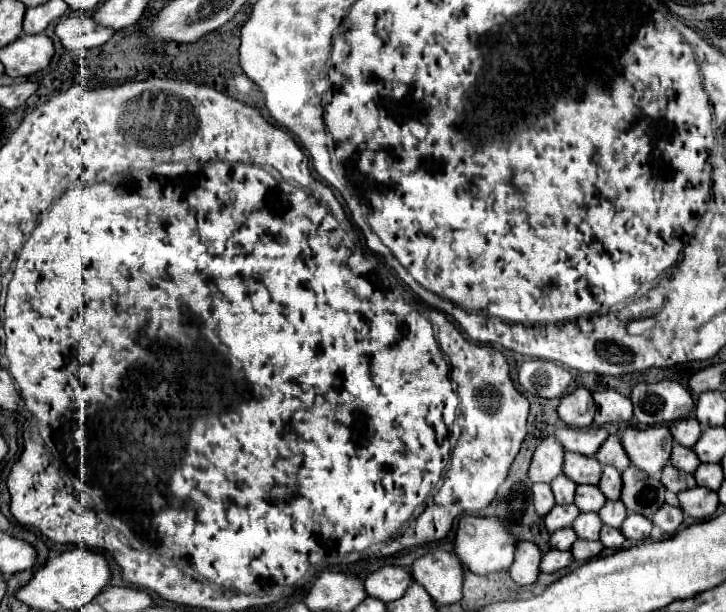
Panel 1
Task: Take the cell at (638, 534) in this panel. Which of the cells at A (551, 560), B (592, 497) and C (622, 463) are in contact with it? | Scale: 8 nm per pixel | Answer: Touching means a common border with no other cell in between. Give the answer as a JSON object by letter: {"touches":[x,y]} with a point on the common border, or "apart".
{"A":"apart","B":"apart","C":"apart"}

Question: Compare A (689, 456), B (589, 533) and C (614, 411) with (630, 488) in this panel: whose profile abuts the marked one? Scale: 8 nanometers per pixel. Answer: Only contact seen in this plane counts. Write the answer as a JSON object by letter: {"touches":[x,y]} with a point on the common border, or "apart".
{"A":"apart","B":"apart","C":"apart"}

